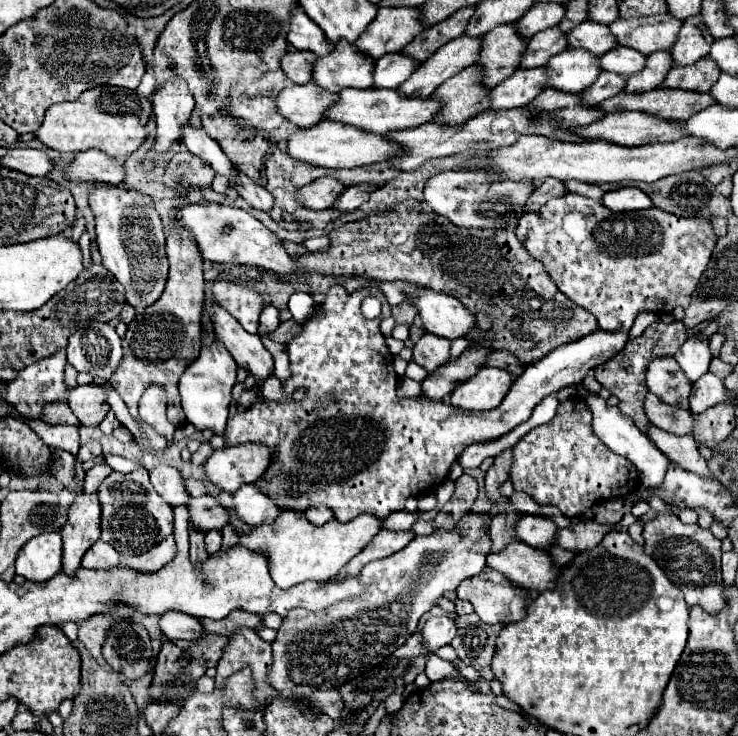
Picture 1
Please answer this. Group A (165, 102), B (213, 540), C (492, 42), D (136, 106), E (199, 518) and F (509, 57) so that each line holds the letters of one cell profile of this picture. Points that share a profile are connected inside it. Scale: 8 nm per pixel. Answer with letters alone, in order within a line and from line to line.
A
B
C F
D
E

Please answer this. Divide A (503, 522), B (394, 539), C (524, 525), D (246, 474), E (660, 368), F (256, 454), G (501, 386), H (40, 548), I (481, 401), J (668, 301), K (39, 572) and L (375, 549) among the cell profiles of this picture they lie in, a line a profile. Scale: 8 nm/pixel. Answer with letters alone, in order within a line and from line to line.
A
B L
C
D F
E
G I
H K
J

